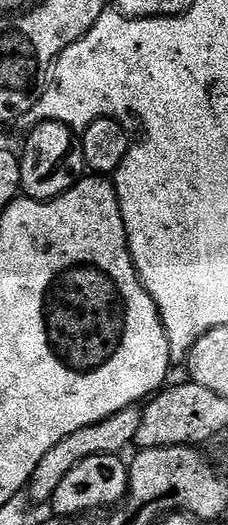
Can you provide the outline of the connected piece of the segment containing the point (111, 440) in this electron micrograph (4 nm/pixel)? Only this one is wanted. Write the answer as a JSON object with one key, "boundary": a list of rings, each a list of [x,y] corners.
{"boundary":[[[129,408],[98,424],[90,424],[86,428],[74,432],[74,436],[66,436],[66,440],[62,440],[62,444],[54,444],[54,448],[50,448],[50,452],[46,452],[46,456],[42,456],[38,468],[34,468],[32,479],[28,481],[26,487],[27,497],[36,504],[39,502],[51,503],[52,494],[58,488],[58,484],[62,484],[62,480],[66,480],[66,472],[70,472],[70,468],[74,468],[79,462],[90,456],[124,452],[128,445],[131,447],[135,443],[139,424],[140,410]]]}

